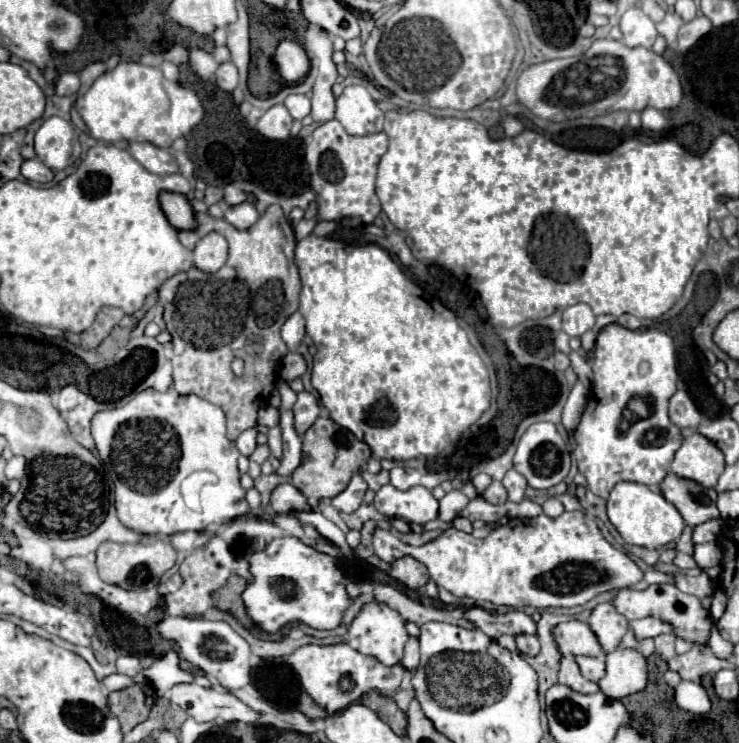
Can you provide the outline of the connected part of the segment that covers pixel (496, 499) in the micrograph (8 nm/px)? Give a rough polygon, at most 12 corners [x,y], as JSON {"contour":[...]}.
{"contour":[[492,482],[480,498],[490,504],[504,504],[506,490],[500,482]]}

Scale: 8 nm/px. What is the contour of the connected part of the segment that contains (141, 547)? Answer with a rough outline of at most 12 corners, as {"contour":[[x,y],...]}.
{"contour":[[168,540],[104,542],[98,574],[124,590],[148,590],[176,564]]}

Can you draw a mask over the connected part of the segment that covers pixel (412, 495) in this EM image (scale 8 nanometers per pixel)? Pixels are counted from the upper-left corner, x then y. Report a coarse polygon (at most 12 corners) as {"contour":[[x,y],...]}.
{"contour":[[386,484],[374,506],[388,518],[426,524],[438,518],[438,500],[424,486]]}

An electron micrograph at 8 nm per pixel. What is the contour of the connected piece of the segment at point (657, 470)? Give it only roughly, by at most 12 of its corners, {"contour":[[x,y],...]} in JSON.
{"contour":[[608,324],[574,458],[600,498],[682,444],[666,332]]}

